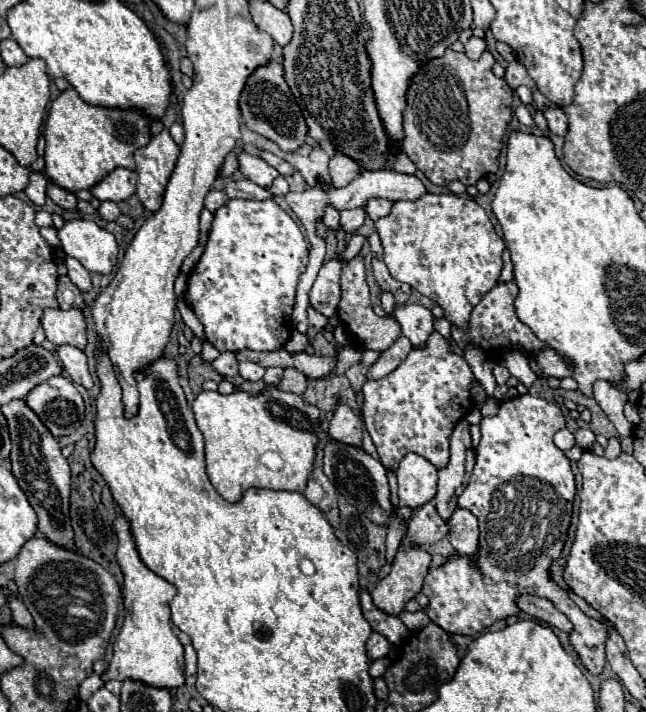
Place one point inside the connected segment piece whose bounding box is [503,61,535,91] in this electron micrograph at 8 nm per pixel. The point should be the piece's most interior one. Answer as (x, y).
(515, 74)

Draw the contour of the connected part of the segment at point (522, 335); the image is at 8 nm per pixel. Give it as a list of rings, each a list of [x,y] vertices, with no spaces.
[[[513,281],[509,283],[499,283],[495,285],[483,299],[481,303],[473,309],[471,313],[471,323],[469,323],[469,329],[463,333],[459,327],[451,327],[451,335],[455,339],[455,343],[459,347],[465,347],[469,343],[481,347],[493,361],[499,361],[507,351],[521,351],[521,353],[527,353],[527,355],[535,355],[539,353],[541,349],[545,349],[545,343],[541,343],[533,331],[523,325],[517,315],[515,315],[515,307],[513,307],[513,301],[517,297],[517,285]]]

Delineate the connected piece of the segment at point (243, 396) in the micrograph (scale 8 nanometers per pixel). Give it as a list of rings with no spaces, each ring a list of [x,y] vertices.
[[[273,387],[259,395],[251,395],[245,391],[237,391],[231,395],[201,391],[195,397],[191,411],[205,439],[205,463],[207,463],[209,481],[225,501],[237,503],[249,487],[263,487],[263,489],[277,489],[277,491],[285,489],[285,491],[297,491],[297,493],[305,491],[307,477],[311,475],[313,461],[315,461],[315,443],[317,443],[315,433],[319,429],[317,407],[305,403],[295,393],[283,393]]]

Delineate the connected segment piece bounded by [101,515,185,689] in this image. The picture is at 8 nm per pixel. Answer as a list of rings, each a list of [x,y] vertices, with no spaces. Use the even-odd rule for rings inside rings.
[[[117,517],[113,521],[113,529],[117,535],[117,563],[125,577],[123,587],[123,605],[125,605],[125,621],[113,645],[113,659],[109,669],[101,675],[103,681],[111,679],[139,679],[153,687],[167,687],[177,689],[185,681],[185,661],[183,661],[183,645],[179,643],[177,635],[171,629],[171,613],[169,601],[175,597],[177,589],[165,581],[163,577],[155,575],[145,567],[141,561],[131,527],[127,517]]]

